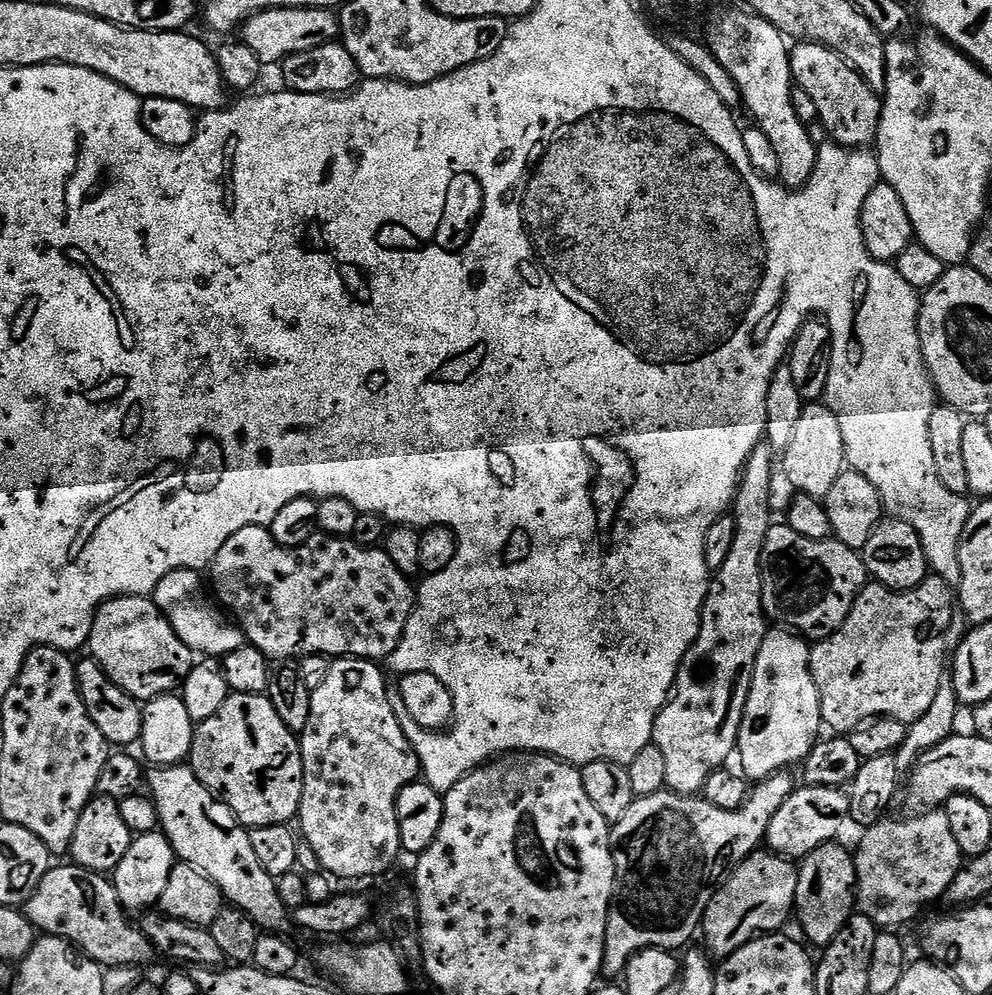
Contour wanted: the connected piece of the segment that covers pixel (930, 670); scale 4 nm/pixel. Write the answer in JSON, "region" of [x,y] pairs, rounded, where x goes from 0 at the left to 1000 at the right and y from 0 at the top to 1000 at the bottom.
{"region":[[[940,577],[931,586],[926,587],[922,593],[918,595],[902,595],[899,591],[894,591],[892,587],[884,587],[876,585],[868,591],[863,599],[862,605],[859,607],[857,617],[853,621],[850,629],[841,637],[837,637],[831,643],[824,643],[818,648],[819,656],[817,657],[817,674],[821,685],[825,689],[825,697],[827,698],[827,723],[832,729],[835,728],[840,732],[843,738],[858,738],[864,732],[889,720],[898,720],[900,724],[909,726],[916,730],[923,727],[924,724],[932,723],[936,719],[935,716],[944,708],[944,698],[948,695],[948,686],[953,686],[954,672],[958,667],[958,647],[956,651],[956,639],[960,635],[960,616],[962,614],[962,591],[956,587],[948,579]]]}

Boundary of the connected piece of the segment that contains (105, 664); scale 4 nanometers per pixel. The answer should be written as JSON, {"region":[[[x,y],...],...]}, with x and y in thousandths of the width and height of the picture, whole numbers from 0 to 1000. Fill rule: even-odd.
{"region":[[[117,599],[106,605],[97,615],[88,650],[93,651],[92,662],[106,677],[142,706],[176,696],[196,666],[194,652],[183,645],[156,602],[149,599]]]}

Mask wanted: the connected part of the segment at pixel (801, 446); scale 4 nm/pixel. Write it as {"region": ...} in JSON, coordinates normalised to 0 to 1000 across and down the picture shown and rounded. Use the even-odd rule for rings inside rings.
{"region":[[[831,404],[811,405],[808,420],[804,420],[804,429],[800,431],[800,440],[796,448],[789,454],[790,478],[802,489],[807,498],[819,498],[825,504],[841,492],[841,484],[853,472],[851,461],[851,445],[849,444],[849,428],[845,428],[845,420]]]}

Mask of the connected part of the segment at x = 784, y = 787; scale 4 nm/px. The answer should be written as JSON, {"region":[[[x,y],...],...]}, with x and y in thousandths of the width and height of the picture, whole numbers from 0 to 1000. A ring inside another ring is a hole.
{"region":[[[786,775],[780,780],[774,781],[772,784],[765,785],[757,793],[753,807],[749,812],[744,814],[726,814],[724,810],[720,810],[715,804],[707,802],[705,799],[688,800],[684,796],[670,794],[668,796],[660,796],[654,800],[643,800],[641,805],[635,810],[635,814],[631,814],[631,818],[627,818],[625,824],[620,825],[616,829],[617,847],[619,849],[619,859],[621,861],[621,875],[623,880],[623,911],[618,912],[613,919],[613,938],[611,939],[611,951],[609,952],[609,975],[608,980],[613,983],[628,982],[633,968],[647,955],[655,955],[656,953],[671,953],[674,955],[682,955],[689,949],[694,949],[698,945],[698,940],[707,936],[710,928],[710,920],[716,911],[716,907],[722,902],[722,896],[742,875],[744,870],[748,870],[748,866],[752,866],[752,862],[758,859],[771,847],[774,831],[776,826],[784,818],[784,814],[788,814],[788,810],[792,806],[792,802],[796,802],[796,798],[800,794],[800,787],[794,781],[793,775]]]}

